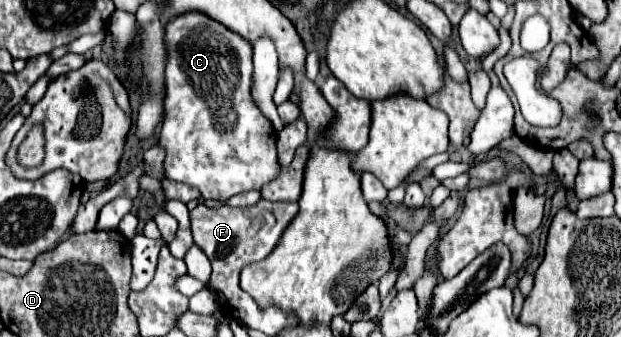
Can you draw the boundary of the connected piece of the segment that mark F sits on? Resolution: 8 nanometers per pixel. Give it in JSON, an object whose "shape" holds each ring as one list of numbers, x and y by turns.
{"shape":[[268,201,268,219,262,223,256,219,256,215,252,211,242,211,238,207,228,207,228,205,218,205,218,207,198,205,192,213,194,213,196,245,212,261,210,289,214,289,214,293,218,293,220,307,232,315,238,309,242,309,242,301,236,295,236,293,244,293,238,287,240,271,252,261,266,259,276,249,282,233,292,223,292,219,298,215,298,203,290,205,290,203,270,203]]}

